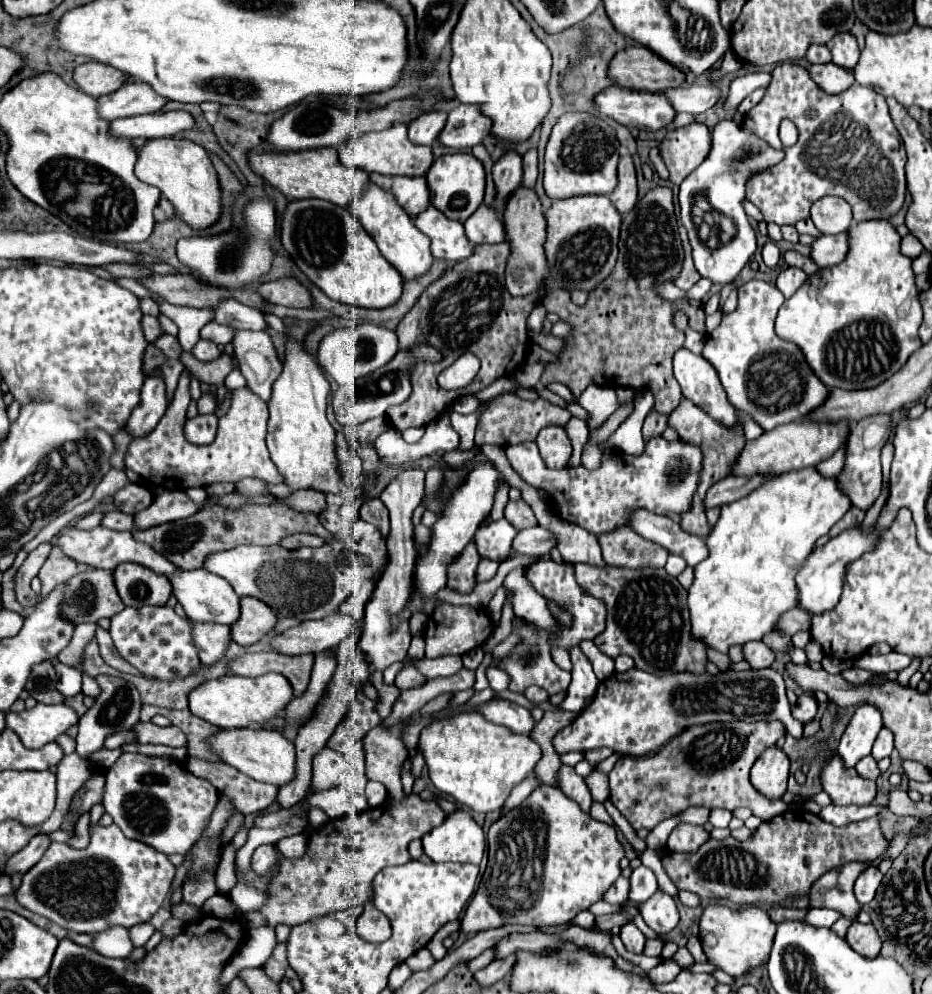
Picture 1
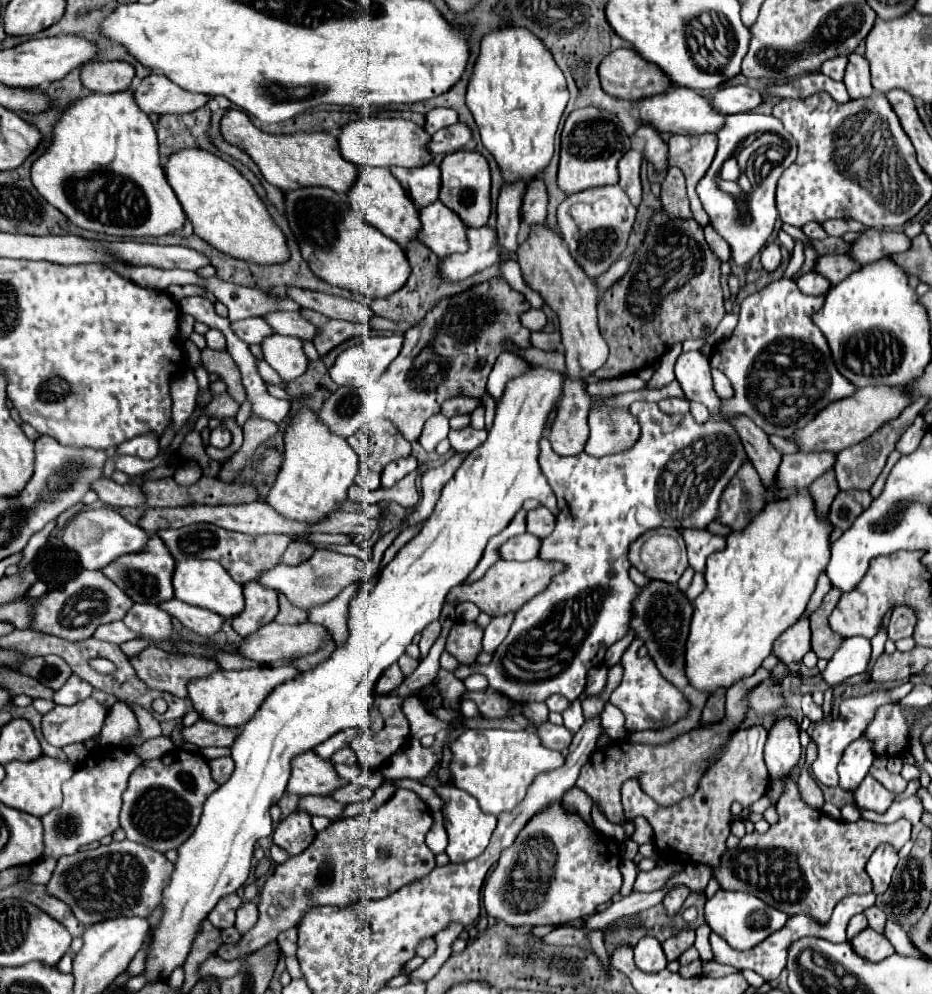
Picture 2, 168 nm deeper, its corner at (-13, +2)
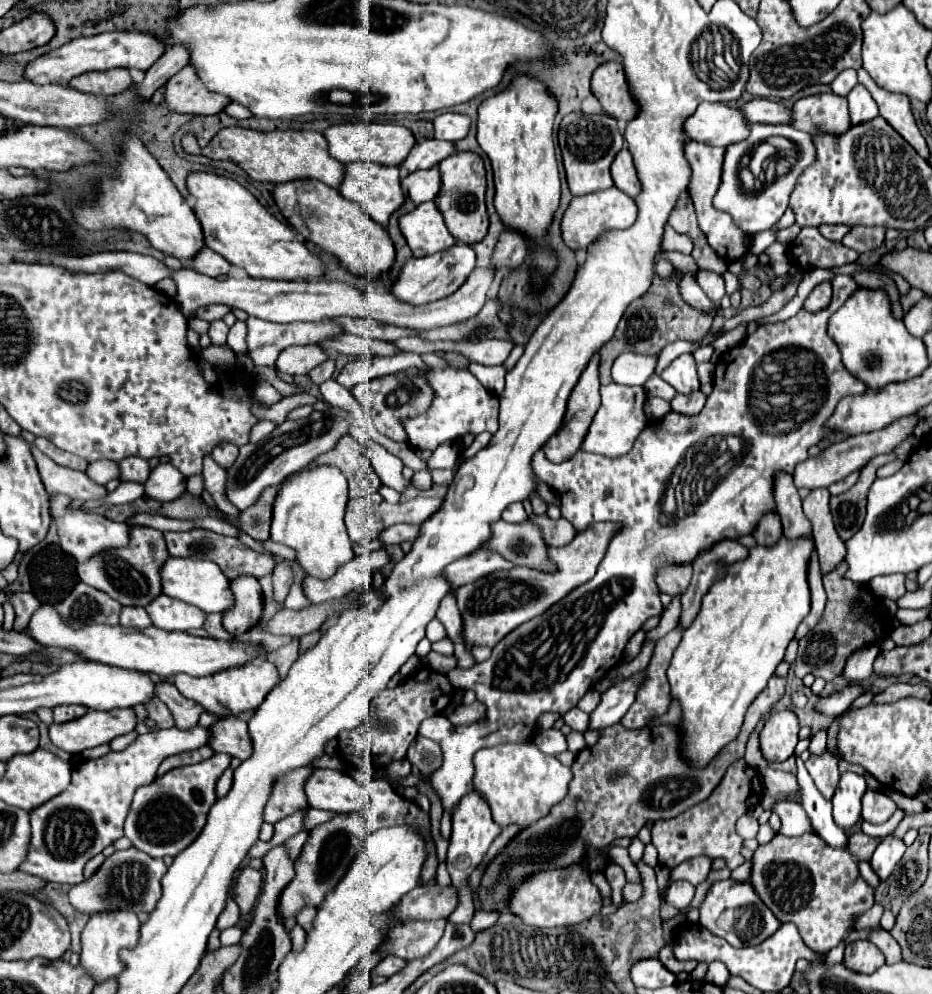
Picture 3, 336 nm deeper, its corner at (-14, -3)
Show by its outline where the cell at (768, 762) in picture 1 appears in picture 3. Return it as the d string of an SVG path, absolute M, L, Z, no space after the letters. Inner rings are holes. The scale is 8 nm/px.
M778 712L770 714L760 734L760 750L768 762L784 762L788 760L798 744L798 718L794 712Z

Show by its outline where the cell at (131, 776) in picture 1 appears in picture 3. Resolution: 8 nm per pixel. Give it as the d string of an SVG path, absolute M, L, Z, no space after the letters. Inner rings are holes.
M214 754L204 762L172 768L152 784L140 786L134 794L130 812L124 822L124 834L132 842L132 846L140 848L152 858L176 856L178 852L182 852L202 832L206 814L216 800L214 784L228 766L228 754Z

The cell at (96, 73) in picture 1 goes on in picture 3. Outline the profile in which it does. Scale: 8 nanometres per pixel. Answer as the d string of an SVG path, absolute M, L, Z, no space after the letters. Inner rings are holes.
M128 68L88 72L88 74L80 74L80 76L70 80L72 88L86 92L86 94L94 94L94 96L114 96L114 94L120 94L124 90L130 90L132 84L134 82L130 78Z

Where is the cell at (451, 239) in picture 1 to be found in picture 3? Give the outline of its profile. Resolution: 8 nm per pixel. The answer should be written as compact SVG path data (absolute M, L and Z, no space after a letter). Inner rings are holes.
M424 202L410 214L402 216L400 230L416 258L448 250L452 244L456 244L456 238L448 232L444 218L434 202Z

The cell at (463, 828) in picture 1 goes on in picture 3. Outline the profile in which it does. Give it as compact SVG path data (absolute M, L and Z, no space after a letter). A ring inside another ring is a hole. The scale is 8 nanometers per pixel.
M470 792L452 808L452 836L450 836L450 846L448 846L448 872L452 876L452 882L456 886L462 886L470 872L480 864L480 860L486 856L488 846L492 844L494 836L498 836L500 826L492 820L488 802L478 794Z

